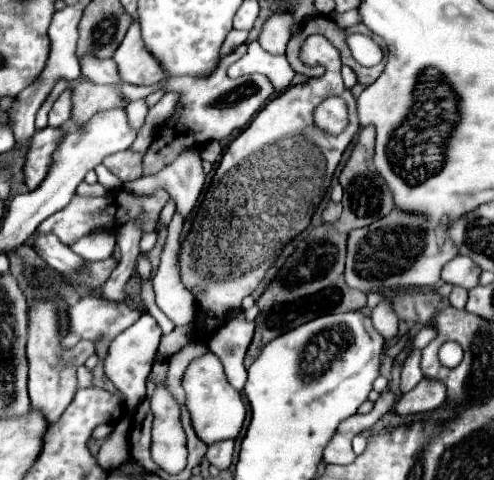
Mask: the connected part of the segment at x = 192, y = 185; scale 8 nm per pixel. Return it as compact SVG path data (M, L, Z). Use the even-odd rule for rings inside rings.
M198 147L182 153L182 157L178 157L172 165L164 167L160 173L152 177L140 177L136 181L124 183L122 187L144 195L156 189L166 189L174 199L176 213L180 213L182 219L188 219L204 187L204 179L206 177L202 173L202 159L200 159L200 147Z

